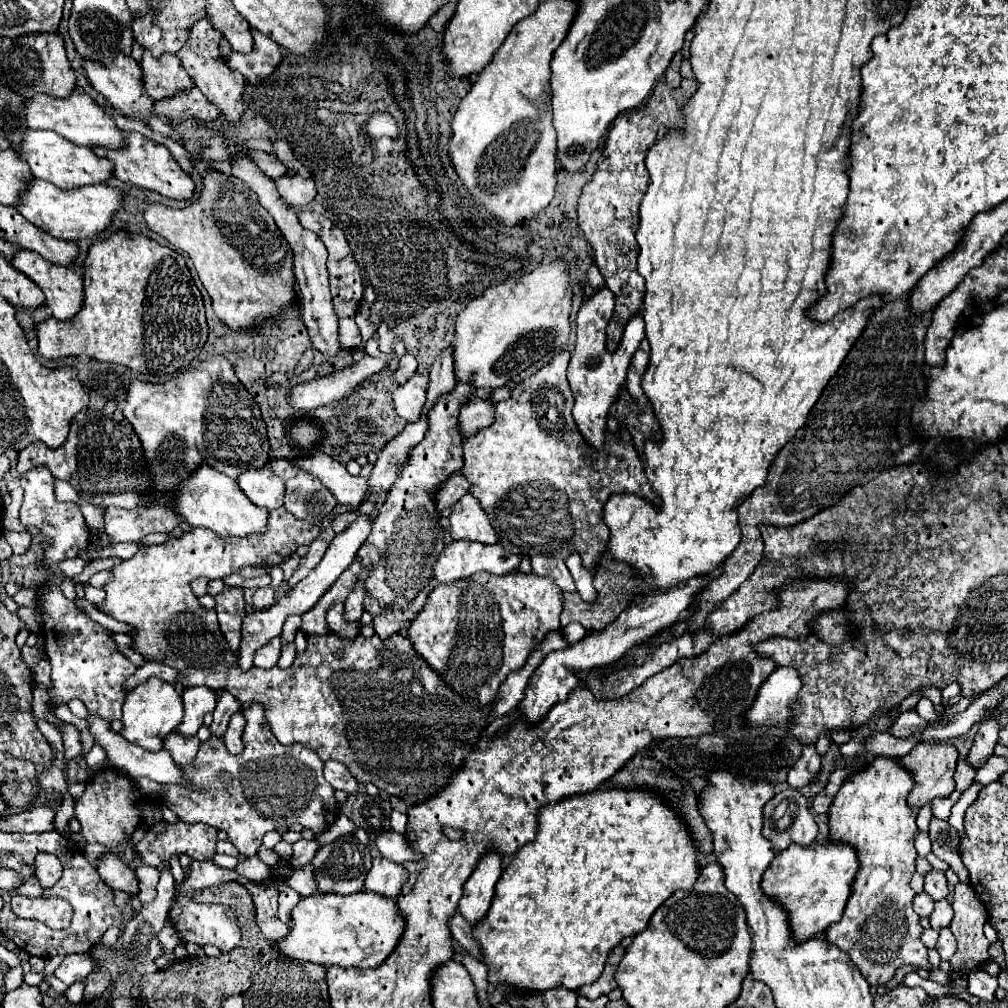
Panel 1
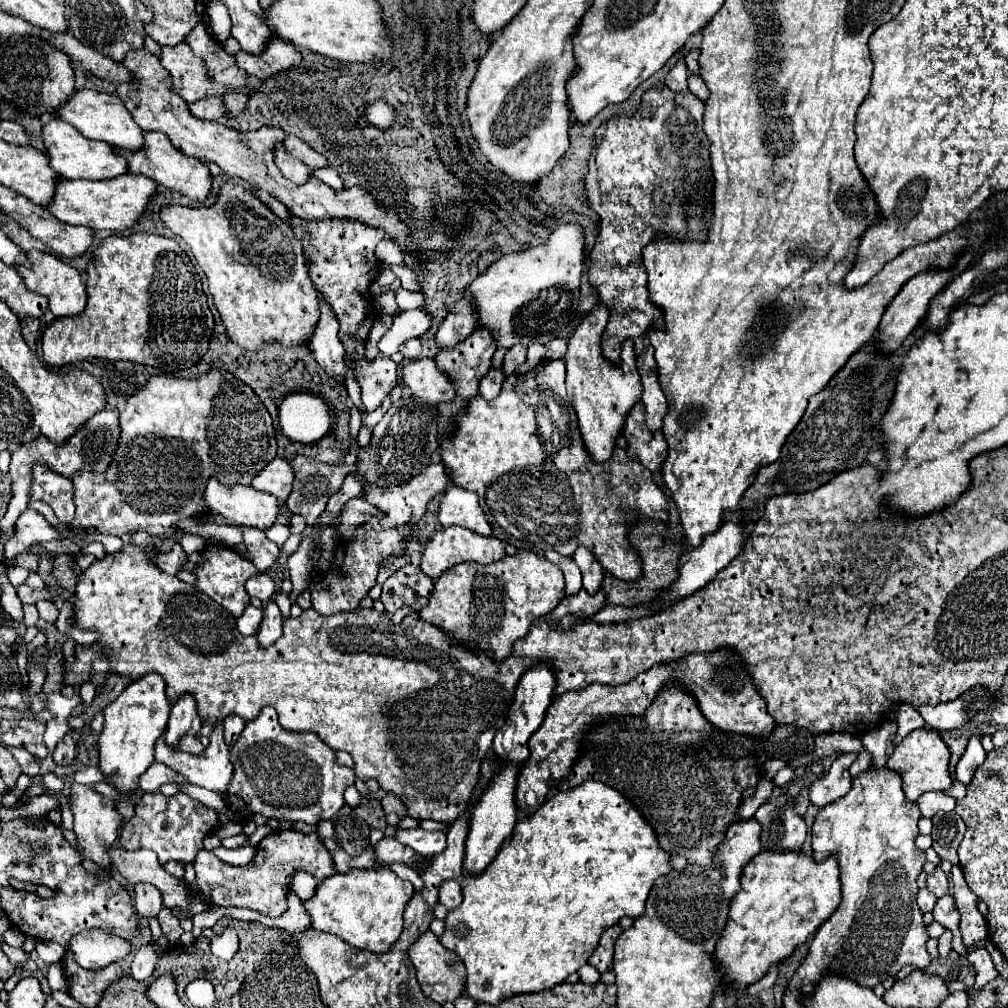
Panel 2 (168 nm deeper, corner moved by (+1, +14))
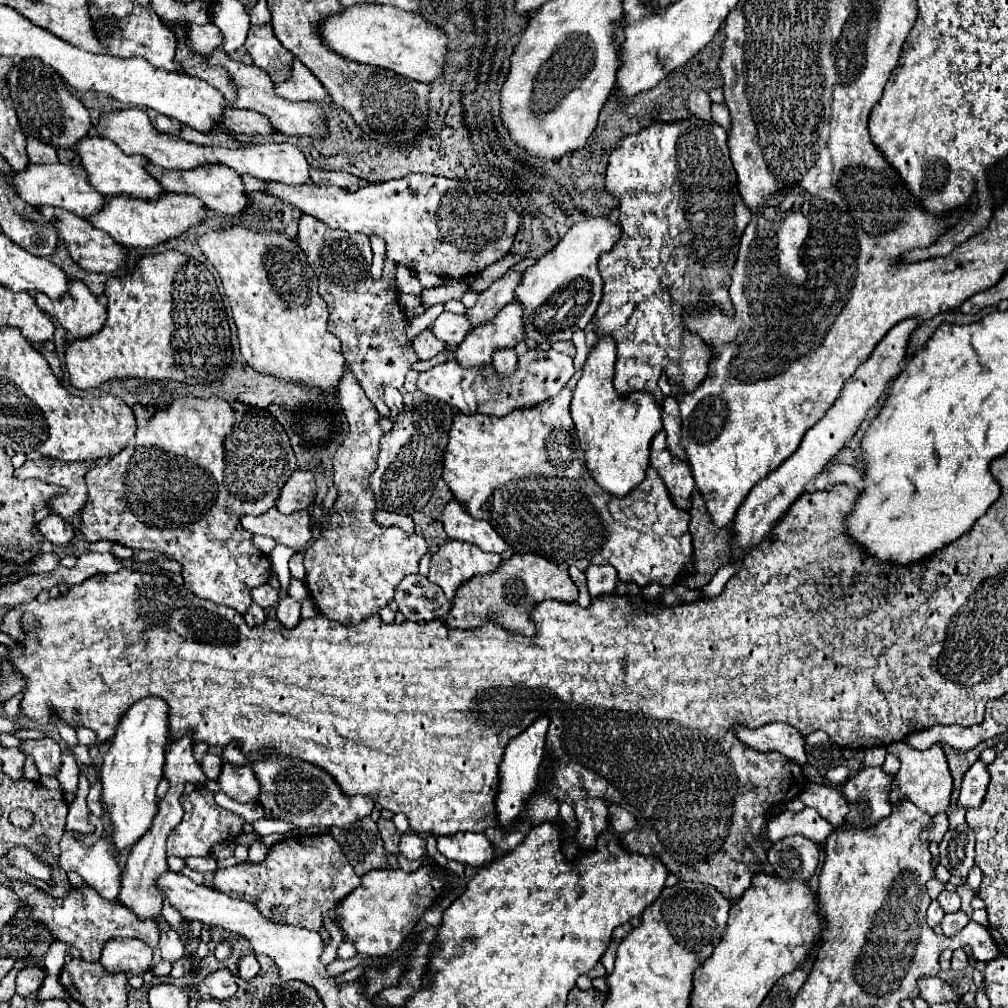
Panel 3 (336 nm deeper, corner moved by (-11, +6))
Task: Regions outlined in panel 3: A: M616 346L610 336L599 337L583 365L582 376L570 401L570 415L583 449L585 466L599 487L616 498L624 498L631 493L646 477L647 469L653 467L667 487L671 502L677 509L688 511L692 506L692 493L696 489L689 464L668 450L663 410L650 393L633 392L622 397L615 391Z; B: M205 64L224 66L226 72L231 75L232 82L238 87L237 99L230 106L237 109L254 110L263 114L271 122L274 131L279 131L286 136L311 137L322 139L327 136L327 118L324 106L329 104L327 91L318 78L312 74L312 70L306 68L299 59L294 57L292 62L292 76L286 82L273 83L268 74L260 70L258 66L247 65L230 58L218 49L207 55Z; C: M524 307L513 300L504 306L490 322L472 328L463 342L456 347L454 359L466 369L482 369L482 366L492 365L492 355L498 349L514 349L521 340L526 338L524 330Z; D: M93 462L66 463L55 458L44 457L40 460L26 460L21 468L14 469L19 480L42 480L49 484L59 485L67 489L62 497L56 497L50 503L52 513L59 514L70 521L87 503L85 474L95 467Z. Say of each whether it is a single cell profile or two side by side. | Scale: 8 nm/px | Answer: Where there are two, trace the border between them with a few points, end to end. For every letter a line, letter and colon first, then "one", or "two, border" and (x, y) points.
A: two, border (662, 429), (650, 442), (650, 466)
B: two, border (275, 83), (274, 90), (290, 101), (310, 101), (323, 106)
C: one
D: one

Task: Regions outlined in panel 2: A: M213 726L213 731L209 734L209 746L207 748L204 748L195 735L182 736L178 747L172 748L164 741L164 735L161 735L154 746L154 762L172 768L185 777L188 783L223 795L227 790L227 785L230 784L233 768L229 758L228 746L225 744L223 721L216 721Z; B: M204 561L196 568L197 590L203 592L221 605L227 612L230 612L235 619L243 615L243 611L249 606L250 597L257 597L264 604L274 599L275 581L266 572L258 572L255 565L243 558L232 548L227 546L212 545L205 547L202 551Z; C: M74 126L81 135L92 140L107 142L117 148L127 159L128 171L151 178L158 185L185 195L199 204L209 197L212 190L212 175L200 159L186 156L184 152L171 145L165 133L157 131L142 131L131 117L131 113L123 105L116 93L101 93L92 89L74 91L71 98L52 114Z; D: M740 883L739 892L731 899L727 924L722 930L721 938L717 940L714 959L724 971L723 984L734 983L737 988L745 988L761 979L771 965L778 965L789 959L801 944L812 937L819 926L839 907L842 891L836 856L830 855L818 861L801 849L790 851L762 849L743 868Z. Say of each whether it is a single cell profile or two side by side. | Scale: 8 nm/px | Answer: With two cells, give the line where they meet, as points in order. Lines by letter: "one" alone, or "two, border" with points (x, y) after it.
A: two, border (204, 748), (197, 754), (177, 749)
B: two, border (258, 572), (251, 576), (244, 584), (244, 588), (250, 596)
C: two, border (142, 131), (143, 143), (140, 147), (137, 149), (123, 148), (120, 151)
D: one

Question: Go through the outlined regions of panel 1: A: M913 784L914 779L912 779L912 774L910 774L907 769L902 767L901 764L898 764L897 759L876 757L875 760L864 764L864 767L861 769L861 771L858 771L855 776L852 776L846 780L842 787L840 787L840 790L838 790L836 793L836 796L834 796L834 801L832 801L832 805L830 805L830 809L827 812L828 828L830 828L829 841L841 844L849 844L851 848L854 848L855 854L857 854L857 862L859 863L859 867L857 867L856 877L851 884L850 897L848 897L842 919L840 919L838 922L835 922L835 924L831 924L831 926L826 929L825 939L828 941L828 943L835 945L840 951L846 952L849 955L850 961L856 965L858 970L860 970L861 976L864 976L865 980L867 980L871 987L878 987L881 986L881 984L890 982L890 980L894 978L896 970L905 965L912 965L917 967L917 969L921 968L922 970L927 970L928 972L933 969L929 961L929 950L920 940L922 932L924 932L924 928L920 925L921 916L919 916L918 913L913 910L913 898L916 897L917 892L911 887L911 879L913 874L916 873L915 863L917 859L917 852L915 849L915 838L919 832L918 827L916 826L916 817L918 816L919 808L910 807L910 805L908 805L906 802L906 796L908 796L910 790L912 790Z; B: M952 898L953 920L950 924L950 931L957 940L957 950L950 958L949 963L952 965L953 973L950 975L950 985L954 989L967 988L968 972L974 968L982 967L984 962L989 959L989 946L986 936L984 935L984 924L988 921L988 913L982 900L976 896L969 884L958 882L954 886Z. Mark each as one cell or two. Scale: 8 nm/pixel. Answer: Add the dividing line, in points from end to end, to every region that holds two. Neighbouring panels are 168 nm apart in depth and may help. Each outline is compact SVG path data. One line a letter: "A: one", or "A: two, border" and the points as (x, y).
A: one
B: one

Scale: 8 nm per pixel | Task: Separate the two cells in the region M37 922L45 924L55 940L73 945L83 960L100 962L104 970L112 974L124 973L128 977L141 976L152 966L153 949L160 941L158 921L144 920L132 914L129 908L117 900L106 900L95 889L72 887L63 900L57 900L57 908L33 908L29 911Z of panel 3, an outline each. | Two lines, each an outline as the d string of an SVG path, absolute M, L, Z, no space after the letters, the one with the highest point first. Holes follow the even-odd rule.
M72 887L63 900L57 900L57 908L33 908L29 911L37 922L45 924L55 940L73 945L80 951L83 960L97 962L100 959L106 942L113 938L133 938L146 942L151 949L158 947L160 941L160 928L158 921L144 920L132 914L129 908L117 900L106 900L99 896L95 889Z
M119 937L106 942L98 962L112 974L143 977L152 966L152 958L153 949L146 942Z

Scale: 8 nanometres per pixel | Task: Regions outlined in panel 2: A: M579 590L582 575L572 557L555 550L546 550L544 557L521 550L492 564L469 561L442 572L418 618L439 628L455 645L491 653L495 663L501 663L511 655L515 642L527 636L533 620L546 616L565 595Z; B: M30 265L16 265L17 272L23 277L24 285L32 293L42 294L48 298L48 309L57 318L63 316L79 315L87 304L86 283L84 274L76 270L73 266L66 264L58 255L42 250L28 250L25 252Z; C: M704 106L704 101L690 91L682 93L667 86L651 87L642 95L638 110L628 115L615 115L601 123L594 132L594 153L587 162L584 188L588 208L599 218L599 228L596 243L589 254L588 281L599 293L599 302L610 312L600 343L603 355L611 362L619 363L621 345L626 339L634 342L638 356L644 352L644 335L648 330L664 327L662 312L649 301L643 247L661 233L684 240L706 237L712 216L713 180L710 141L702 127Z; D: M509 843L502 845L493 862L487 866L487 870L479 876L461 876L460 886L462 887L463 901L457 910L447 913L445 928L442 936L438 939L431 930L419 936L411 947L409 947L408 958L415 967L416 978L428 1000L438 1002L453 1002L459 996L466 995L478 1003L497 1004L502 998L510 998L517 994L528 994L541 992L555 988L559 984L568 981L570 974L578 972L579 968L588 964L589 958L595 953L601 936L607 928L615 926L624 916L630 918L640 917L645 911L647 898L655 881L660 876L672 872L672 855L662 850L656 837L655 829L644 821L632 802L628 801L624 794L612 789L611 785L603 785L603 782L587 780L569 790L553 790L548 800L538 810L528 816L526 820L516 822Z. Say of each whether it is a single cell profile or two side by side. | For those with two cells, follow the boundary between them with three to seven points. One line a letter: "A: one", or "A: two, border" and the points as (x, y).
A: two, border (544, 557), (554, 563), (562, 573), (564, 592), (566, 594)
B: one
C: one
D: two, border (440, 939), (458, 957), (465, 968), (465, 986), (463, 989), (465, 993)

